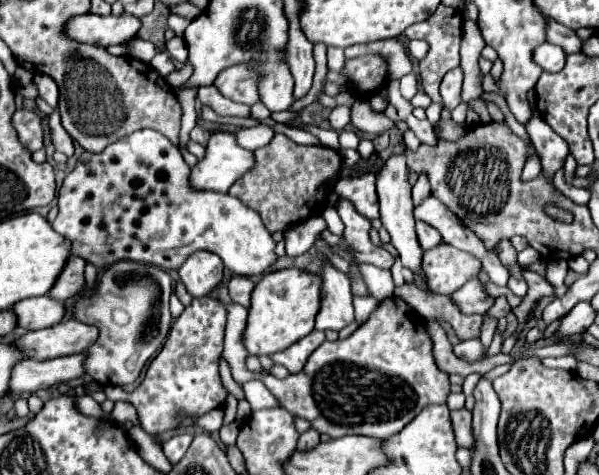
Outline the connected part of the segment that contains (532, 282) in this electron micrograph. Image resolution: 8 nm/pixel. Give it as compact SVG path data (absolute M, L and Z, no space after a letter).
M524 271L524 279L526 279L526 283L528 283L528 293L526 293L526 297L522 299L522 303L512 309L512 313L516 315L519 323L514 332L517 338L519 338L519 334L526 325L526 319L528 319L530 311L536 307L536 303L538 303L542 297L554 297L554 287L552 287L552 283L550 283L546 277L542 277L540 273Z

